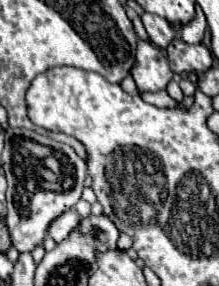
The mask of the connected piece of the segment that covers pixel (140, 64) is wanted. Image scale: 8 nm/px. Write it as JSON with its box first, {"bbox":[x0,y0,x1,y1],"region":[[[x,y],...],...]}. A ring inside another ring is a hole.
{"bbox":[131,42,173,92],"region":[[[139,42],[137,56],[131,68],[131,76],[139,88],[139,92],[157,92],[167,88],[173,72],[169,68],[169,60],[165,52],[151,42]]]}

